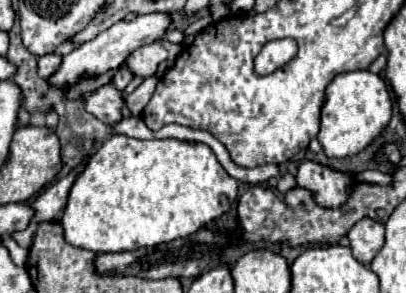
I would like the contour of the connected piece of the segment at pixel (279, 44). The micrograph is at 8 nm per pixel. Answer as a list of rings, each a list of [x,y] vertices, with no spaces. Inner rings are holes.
[[[275,40],[263,46],[263,50],[259,52],[259,56],[255,58],[255,72],[265,76],[271,74],[273,70],[281,68],[283,64],[287,64],[297,52],[297,44],[295,40]]]

